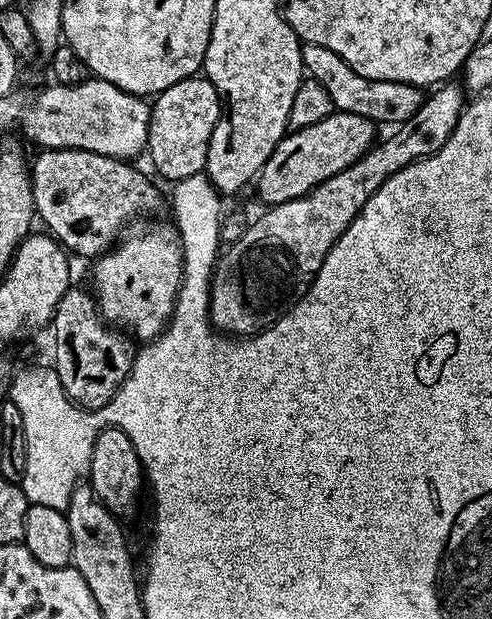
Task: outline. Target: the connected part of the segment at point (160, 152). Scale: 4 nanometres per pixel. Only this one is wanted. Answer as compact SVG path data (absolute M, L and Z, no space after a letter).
M206 75L181 79L173 83L173 87L158 93L150 106L151 118L145 153L146 156L151 156L152 167L167 183L189 179L189 175L204 172L209 155L209 139L219 122L221 108L211 80Z

